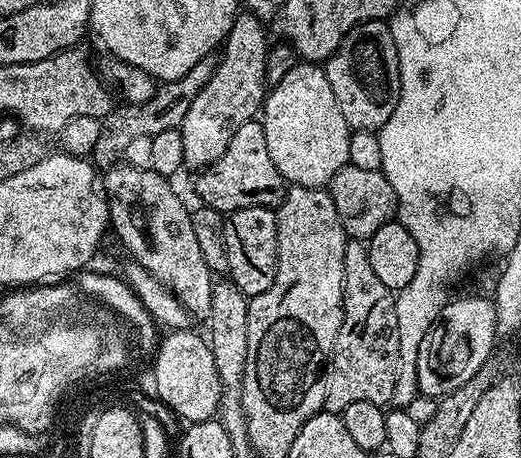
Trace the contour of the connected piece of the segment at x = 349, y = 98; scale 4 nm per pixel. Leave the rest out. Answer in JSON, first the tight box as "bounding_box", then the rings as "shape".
{"bounding_box":[325,20,401,133],"shape":[[[386,20],[366,21],[353,27],[345,39],[341,39],[337,51],[327,58],[325,68],[329,87],[333,87],[333,95],[337,95],[337,107],[341,107],[341,115],[345,115],[350,129],[374,133],[389,123],[389,115],[393,115],[397,107],[401,79],[397,47]]]}

